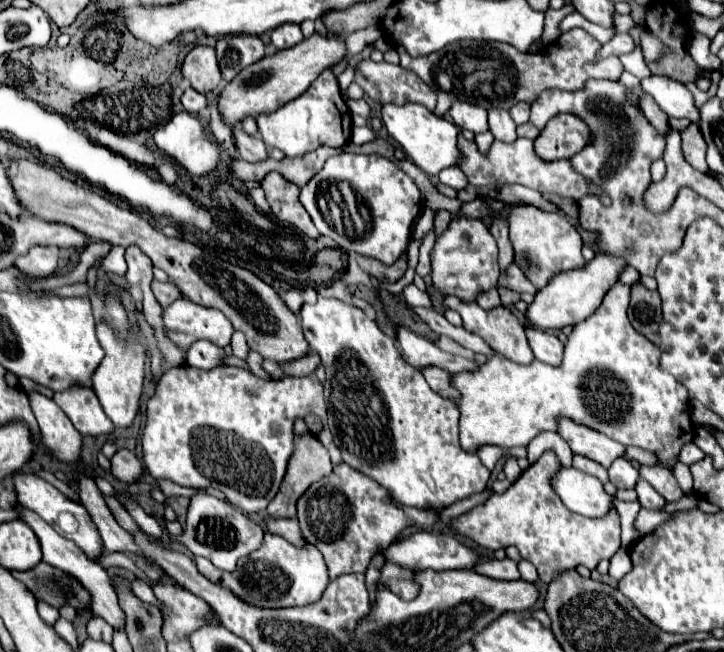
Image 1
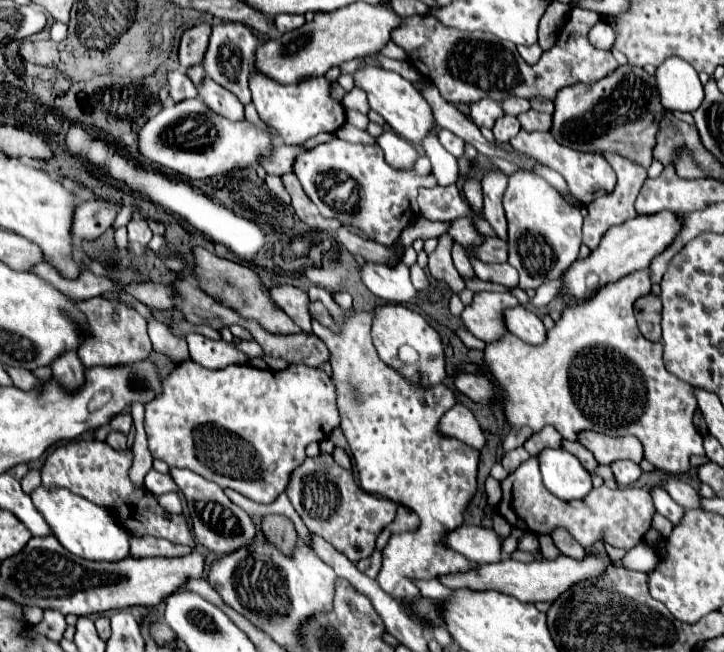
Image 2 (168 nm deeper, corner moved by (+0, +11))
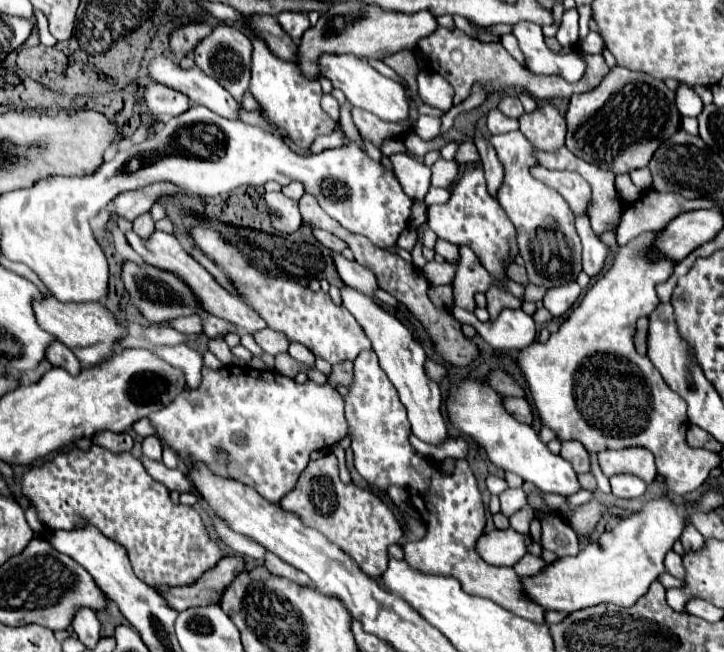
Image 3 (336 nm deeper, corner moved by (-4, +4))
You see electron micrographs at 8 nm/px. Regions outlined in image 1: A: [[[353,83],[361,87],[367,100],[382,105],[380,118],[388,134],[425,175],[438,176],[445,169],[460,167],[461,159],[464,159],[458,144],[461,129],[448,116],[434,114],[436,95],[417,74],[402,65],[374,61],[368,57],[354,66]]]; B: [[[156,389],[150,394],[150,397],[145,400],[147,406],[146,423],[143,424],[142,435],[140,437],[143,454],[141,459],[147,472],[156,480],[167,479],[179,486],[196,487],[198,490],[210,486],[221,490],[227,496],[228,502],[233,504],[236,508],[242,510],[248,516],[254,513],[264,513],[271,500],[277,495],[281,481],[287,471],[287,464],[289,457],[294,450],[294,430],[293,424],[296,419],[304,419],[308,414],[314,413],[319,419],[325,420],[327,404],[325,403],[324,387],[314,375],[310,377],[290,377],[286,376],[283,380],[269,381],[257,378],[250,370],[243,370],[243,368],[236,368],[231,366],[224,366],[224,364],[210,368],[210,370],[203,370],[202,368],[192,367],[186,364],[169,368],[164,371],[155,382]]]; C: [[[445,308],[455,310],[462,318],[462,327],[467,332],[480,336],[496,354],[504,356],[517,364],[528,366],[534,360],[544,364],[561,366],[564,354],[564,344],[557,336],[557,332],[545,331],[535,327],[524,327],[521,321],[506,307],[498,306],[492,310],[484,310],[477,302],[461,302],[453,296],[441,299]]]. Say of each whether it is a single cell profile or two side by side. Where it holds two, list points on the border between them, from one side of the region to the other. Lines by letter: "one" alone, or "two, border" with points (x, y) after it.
A: two, border (382, 105), (384, 103), (403, 104), (415, 102), (421, 103), (433, 112)
B: one
C: two, border (525, 327), (524, 334), (528, 346), (536, 358)

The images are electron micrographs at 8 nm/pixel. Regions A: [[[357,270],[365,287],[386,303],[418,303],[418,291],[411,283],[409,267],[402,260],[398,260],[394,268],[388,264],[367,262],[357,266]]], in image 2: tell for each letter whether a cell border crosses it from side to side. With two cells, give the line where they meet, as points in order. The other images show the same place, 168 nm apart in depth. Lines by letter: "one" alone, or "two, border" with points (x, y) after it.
A: one

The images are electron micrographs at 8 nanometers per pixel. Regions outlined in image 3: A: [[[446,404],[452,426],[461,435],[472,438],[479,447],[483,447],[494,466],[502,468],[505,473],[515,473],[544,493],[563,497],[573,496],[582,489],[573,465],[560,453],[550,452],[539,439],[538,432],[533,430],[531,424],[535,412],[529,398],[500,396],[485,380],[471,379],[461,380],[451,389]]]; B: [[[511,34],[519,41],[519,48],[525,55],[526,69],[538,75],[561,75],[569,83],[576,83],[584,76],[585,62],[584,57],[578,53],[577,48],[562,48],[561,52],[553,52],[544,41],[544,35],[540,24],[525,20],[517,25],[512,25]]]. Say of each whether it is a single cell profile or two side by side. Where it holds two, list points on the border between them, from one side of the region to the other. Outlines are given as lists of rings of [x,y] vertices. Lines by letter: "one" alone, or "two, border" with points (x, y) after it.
A: two, border (504, 397), (500, 400), (501, 406), (516, 419), (530, 425)
B: one

